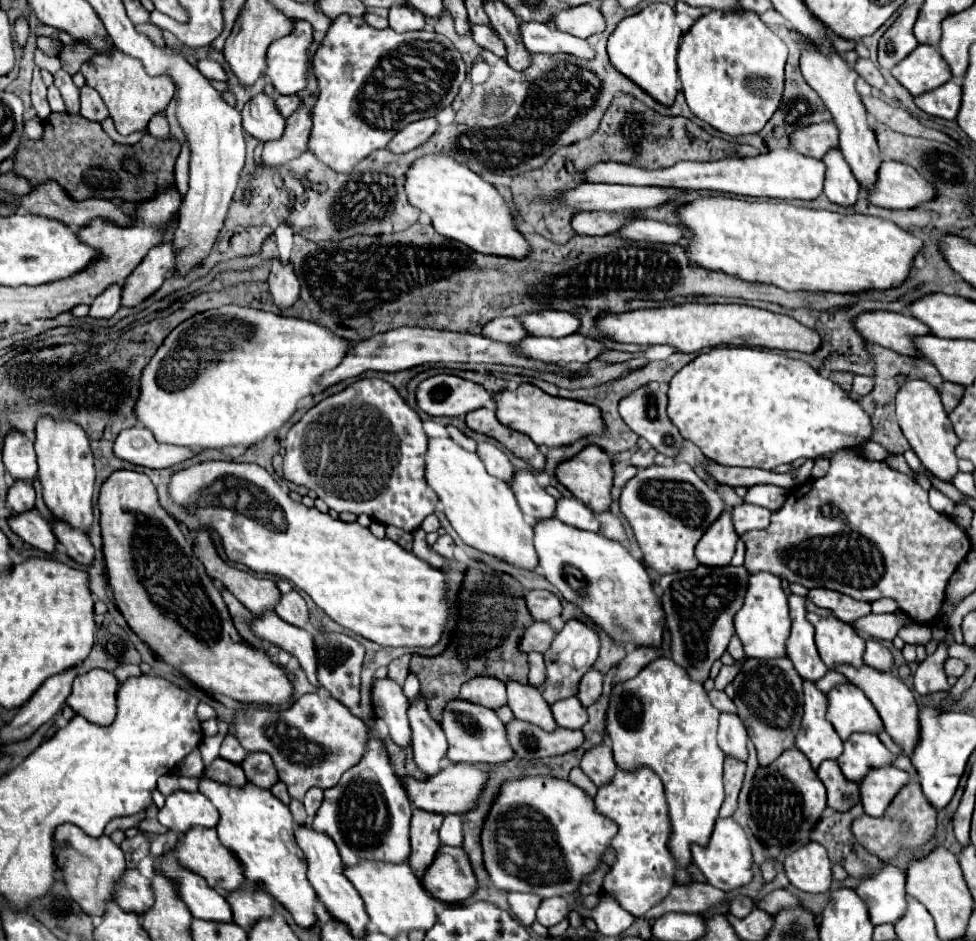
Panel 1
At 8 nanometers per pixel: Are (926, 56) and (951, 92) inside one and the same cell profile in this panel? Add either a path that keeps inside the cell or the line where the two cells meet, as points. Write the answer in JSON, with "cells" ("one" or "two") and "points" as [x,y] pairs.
{"cells":"two","points":[[914,97],[940,88],[953,78]]}

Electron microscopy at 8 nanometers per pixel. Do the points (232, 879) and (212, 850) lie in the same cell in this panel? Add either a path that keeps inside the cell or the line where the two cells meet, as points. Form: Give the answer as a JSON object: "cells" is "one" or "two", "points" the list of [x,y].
{"cells":"one","points":[[226,867]]}

